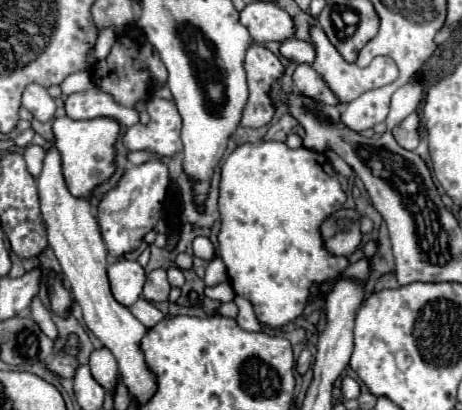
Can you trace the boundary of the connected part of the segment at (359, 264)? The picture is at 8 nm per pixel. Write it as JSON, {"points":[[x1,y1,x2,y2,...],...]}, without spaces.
{"points":[[360,259,359,261,350,264,341,274,342,278,357,278,360,280,366,280,370,276,370,266,366,259]]}

